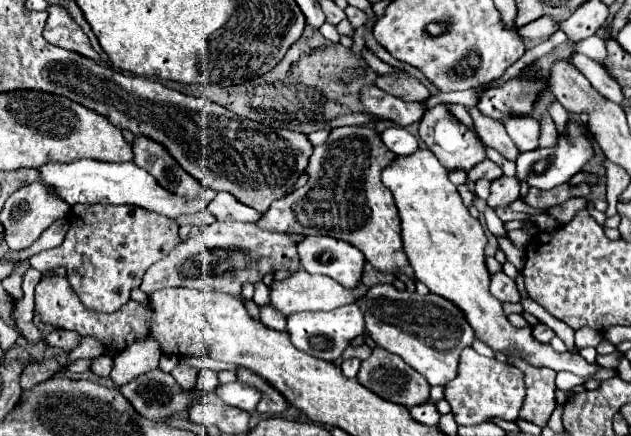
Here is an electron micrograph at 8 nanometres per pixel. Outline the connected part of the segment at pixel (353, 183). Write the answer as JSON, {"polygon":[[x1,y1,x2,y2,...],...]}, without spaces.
{"polygon":[[342,126,342,128,330,130,326,144,314,146,314,152,312,152,308,168,306,168,308,182,302,188,298,188,296,192,280,198,280,200,274,200,270,204,268,212,264,214,264,218,256,224,264,230,276,230,276,232,300,234,300,236,330,236,336,240,350,242,352,246,356,246,358,250,364,252,366,260,374,268,386,270,386,272,402,270,408,278,414,278,414,272,410,270,410,264,404,254,404,244,400,238,400,218,398,218,398,210,394,206,392,192,380,180,382,170,394,158,396,158,396,154,392,154,384,146,380,132,376,128]]}

